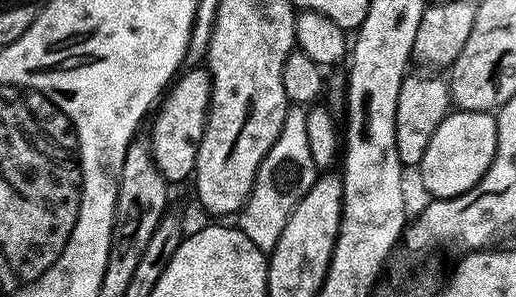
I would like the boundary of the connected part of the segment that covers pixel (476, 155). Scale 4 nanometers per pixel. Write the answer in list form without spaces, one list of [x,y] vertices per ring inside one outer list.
[[[451,110],[444,121],[432,133],[428,150],[418,164],[417,174],[422,174],[422,187],[427,196],[435,199],[451,199],[460,193],[468,193],[484,177],[492,157],[496,153],[497,118],[489,111]]]

